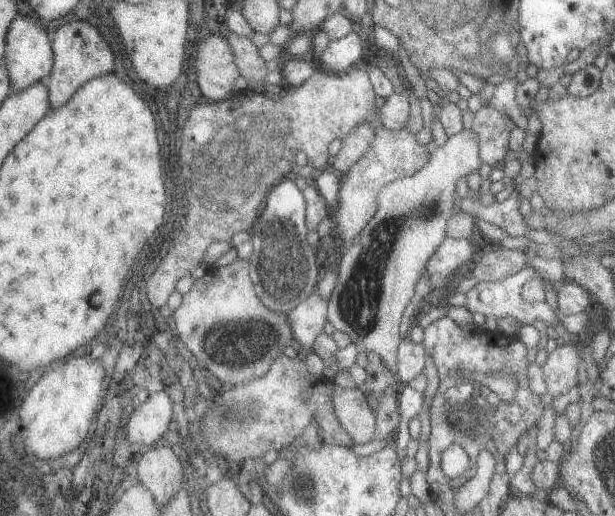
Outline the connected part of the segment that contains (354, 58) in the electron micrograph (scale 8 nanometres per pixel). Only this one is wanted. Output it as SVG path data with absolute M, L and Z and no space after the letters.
M352 30L346 36L329 41L326 48L317 56L319 64L324 64L331 73L343 73L352 65L363 63L363 48L357 30Z

